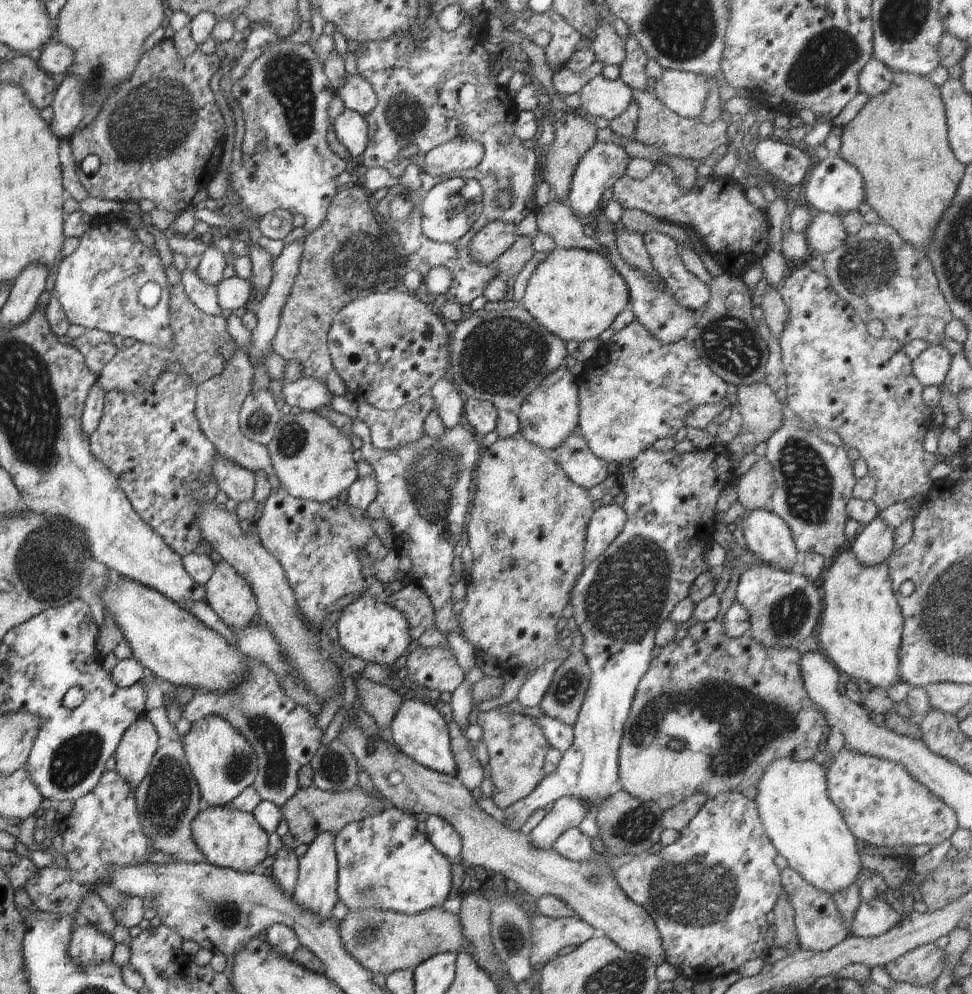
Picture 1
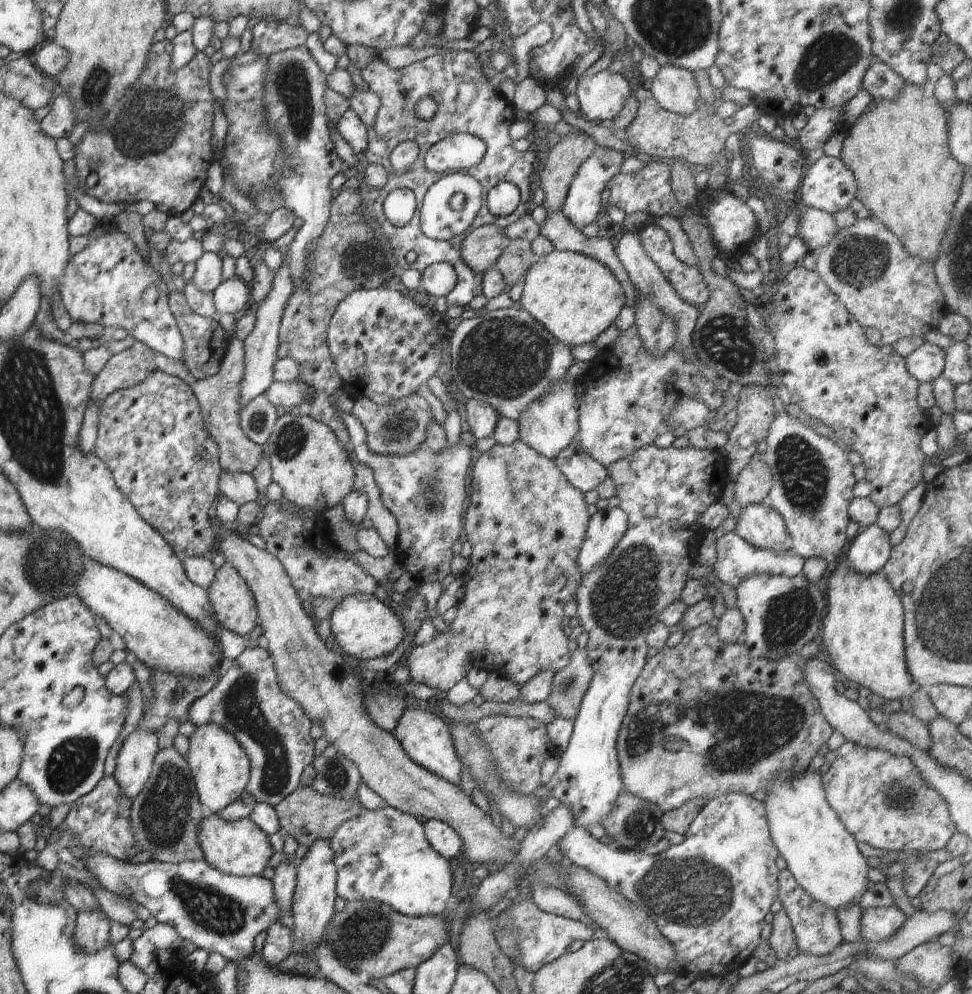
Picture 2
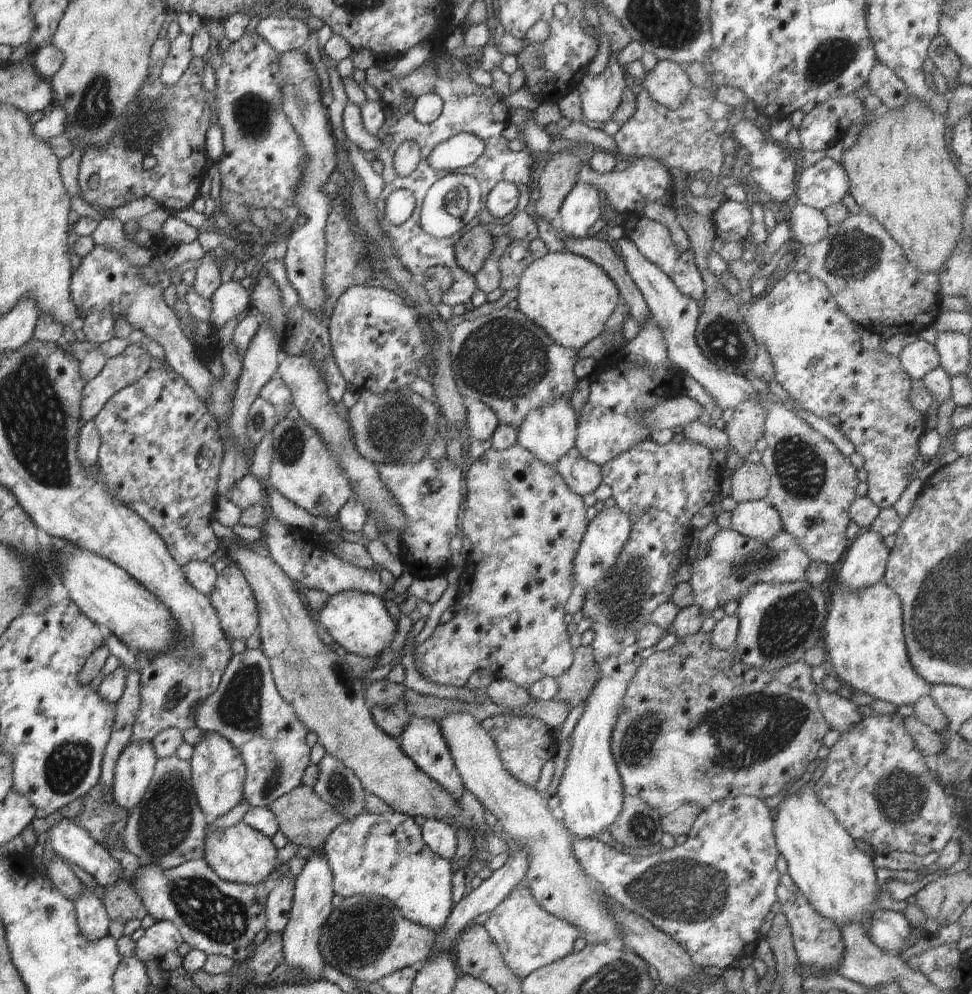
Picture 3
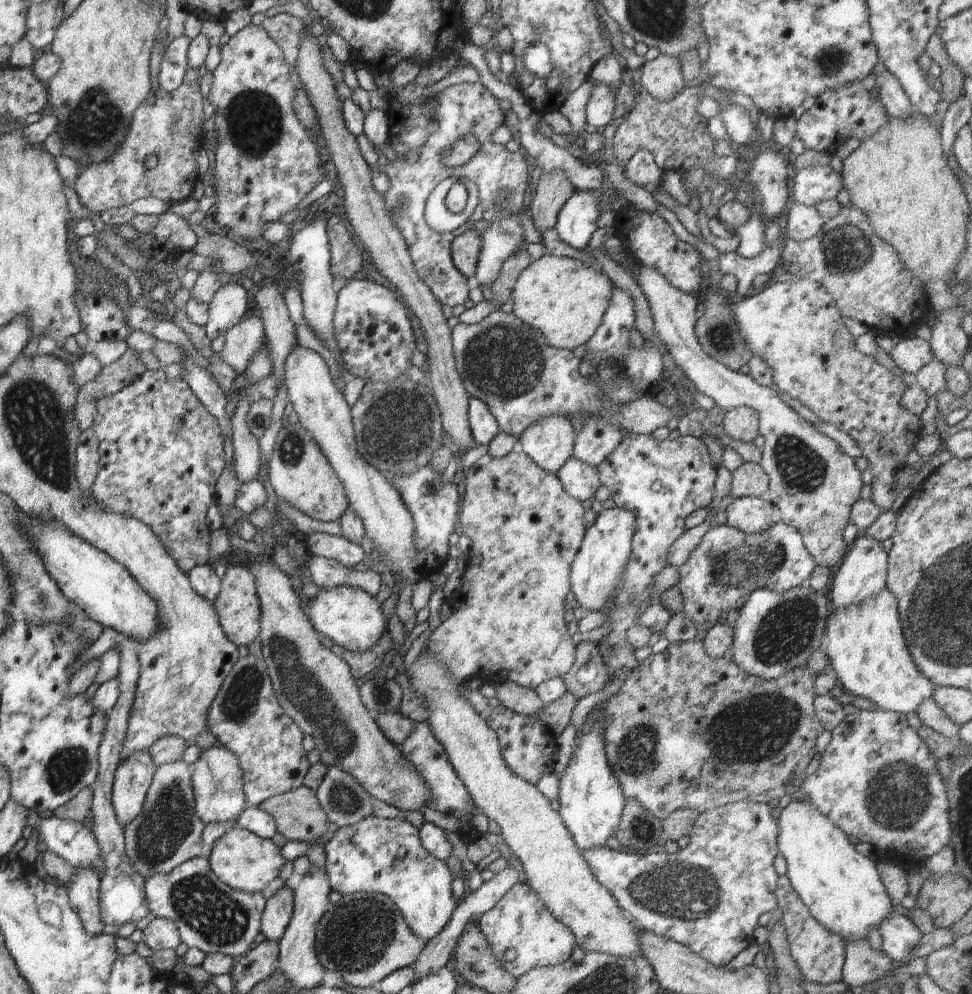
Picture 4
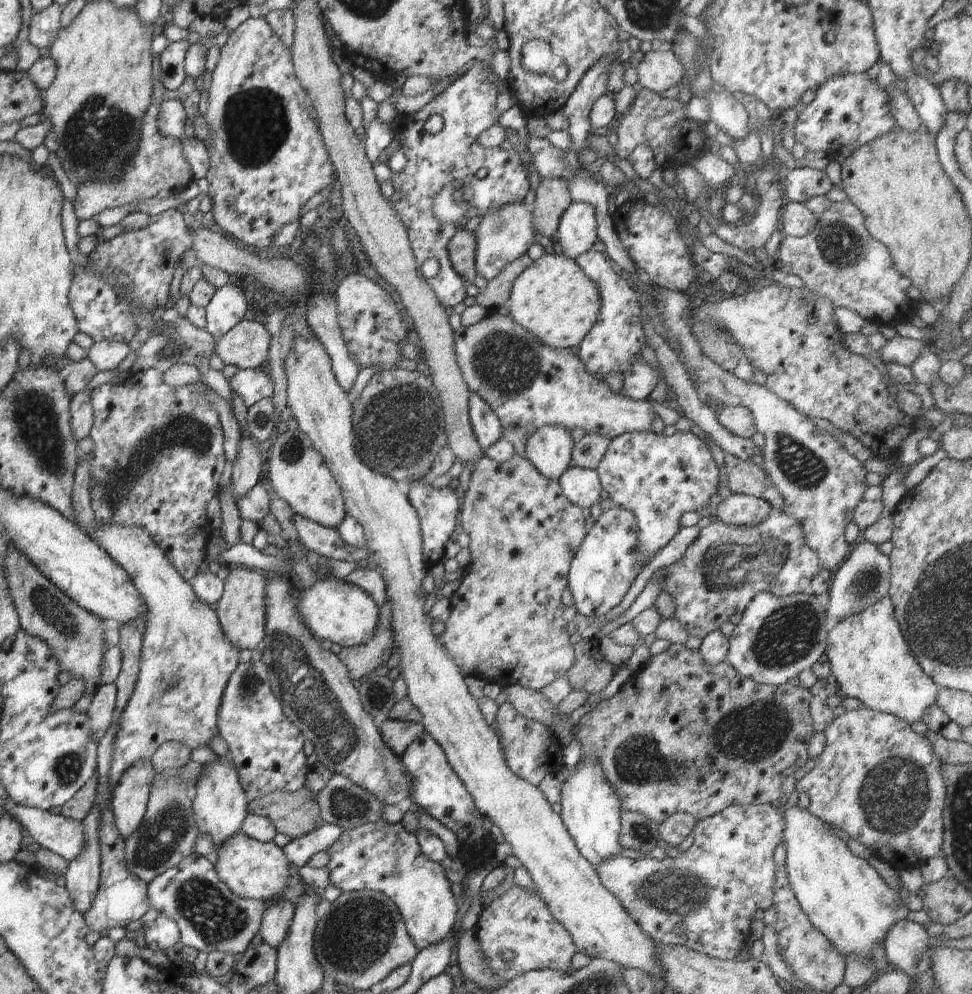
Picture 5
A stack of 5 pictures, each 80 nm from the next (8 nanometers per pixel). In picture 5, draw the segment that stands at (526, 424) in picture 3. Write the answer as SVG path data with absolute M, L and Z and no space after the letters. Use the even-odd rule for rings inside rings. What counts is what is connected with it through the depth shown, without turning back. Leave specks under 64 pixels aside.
M546 425L535 430L525 442L524 456L540 474L557 481L571 464L573 441L560 425Z

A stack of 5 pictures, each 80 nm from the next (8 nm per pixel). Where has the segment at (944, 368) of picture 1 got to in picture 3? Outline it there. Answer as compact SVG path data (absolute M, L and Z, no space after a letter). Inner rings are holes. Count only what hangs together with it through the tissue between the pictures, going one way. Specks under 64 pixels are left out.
M922 340L906 345L898 354L897 360L911 379L922 379L930 370L941 366L934 345Z

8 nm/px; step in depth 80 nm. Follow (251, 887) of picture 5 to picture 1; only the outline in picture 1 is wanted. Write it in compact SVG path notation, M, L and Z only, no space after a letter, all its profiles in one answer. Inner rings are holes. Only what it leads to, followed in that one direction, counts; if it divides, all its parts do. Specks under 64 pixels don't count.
M230 805L208 806L202 809L190 823L191 833L198 850L208 863L241 873L252 870L268 857L269 834L258 824L252 813L247 813Z

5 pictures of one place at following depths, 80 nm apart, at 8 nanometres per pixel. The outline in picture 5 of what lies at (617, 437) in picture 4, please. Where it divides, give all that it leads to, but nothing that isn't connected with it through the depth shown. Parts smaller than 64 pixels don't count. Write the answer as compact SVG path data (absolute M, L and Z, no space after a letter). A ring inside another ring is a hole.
M586 433L573 444L571 464L583 469L596 469L610 444L611 440L606 435Z

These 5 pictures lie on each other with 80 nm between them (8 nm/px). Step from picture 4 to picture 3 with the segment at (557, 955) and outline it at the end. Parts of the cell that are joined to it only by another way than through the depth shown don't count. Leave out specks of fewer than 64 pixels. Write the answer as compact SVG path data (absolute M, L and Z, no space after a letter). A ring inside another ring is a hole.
M528 887L512 891L480 921L500 949L510 970L519 978L525 978L535 970L568 956L573 951L574 942L581 936L572 923L540 908Z

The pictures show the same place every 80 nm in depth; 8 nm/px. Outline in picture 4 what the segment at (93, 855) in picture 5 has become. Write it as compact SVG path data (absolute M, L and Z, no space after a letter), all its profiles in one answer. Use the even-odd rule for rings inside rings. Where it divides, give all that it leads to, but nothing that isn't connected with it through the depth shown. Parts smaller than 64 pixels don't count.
M74 867L74 874L70 878L67 890L70 906L74 910L88 935L101 938L105 925L100 918L99 887L100 876L94 872L94 868Z

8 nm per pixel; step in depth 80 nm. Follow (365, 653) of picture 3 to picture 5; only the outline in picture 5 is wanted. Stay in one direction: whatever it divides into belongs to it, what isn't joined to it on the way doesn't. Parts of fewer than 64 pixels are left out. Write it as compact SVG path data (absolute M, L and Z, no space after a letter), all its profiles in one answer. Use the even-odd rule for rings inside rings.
M339 578L318 580L295 597L303 623L318 640L330 640L342 647L366 644L374 636L379 619L379 608L372 597L358 586Z

